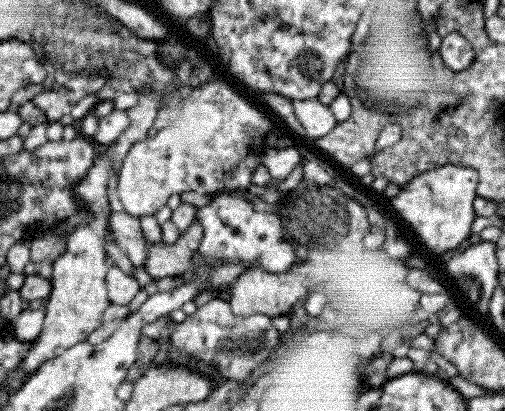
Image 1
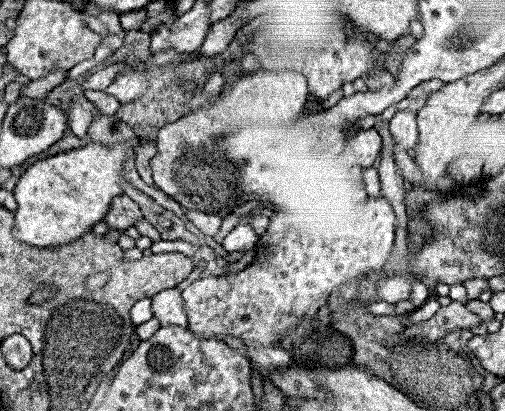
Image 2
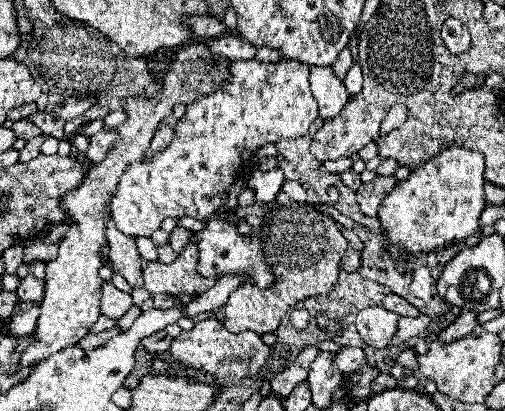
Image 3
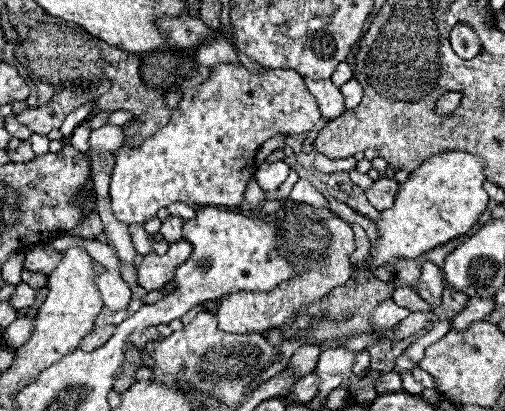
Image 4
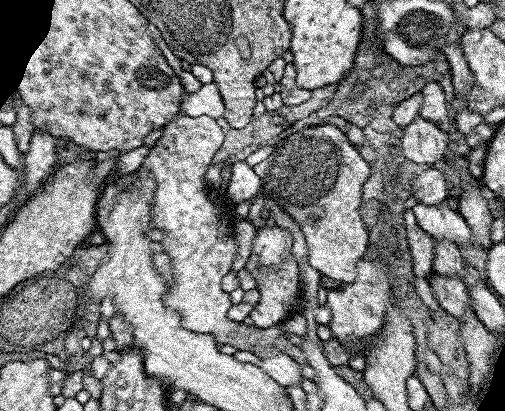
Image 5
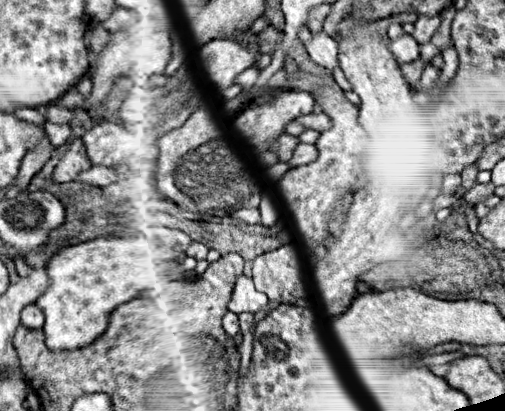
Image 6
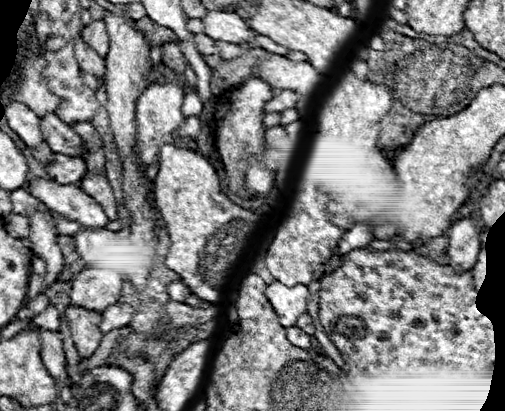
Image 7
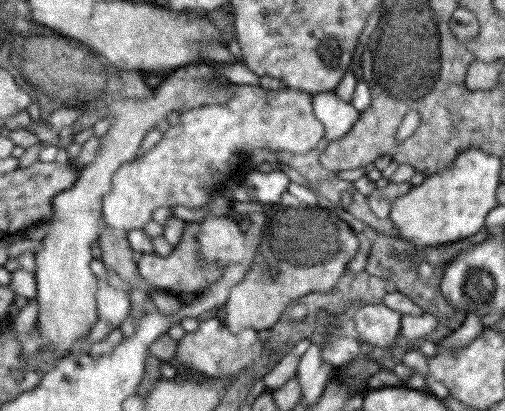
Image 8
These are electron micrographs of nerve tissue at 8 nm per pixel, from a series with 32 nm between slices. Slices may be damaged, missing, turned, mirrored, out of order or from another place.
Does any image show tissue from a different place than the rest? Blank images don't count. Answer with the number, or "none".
none

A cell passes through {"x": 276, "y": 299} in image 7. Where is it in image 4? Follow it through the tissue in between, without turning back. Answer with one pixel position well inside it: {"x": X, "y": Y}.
{"x": 331, "y": 100}

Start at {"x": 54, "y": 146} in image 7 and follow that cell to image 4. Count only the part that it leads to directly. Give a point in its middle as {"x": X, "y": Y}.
{"x": 274, "y": 410}

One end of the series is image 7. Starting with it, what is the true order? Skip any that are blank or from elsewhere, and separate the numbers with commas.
7, 6, 5, 8, 3, 1, 2, 4

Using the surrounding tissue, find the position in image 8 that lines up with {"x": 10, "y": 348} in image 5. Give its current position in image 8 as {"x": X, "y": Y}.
{"x": 19, "y": 65}

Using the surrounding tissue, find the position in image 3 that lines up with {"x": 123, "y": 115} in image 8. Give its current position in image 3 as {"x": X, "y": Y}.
{"x": 131, "y": 110}

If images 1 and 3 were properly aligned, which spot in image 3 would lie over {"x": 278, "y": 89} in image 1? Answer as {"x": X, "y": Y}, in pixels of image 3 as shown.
{"x": 298, "y": 51}

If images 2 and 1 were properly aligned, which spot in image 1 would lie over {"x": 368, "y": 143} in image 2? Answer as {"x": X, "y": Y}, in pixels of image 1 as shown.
{"x": 160, "y": 264}

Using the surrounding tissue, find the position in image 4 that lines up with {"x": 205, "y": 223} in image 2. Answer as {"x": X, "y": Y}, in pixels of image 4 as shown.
{"x": 306, "y": 191}

